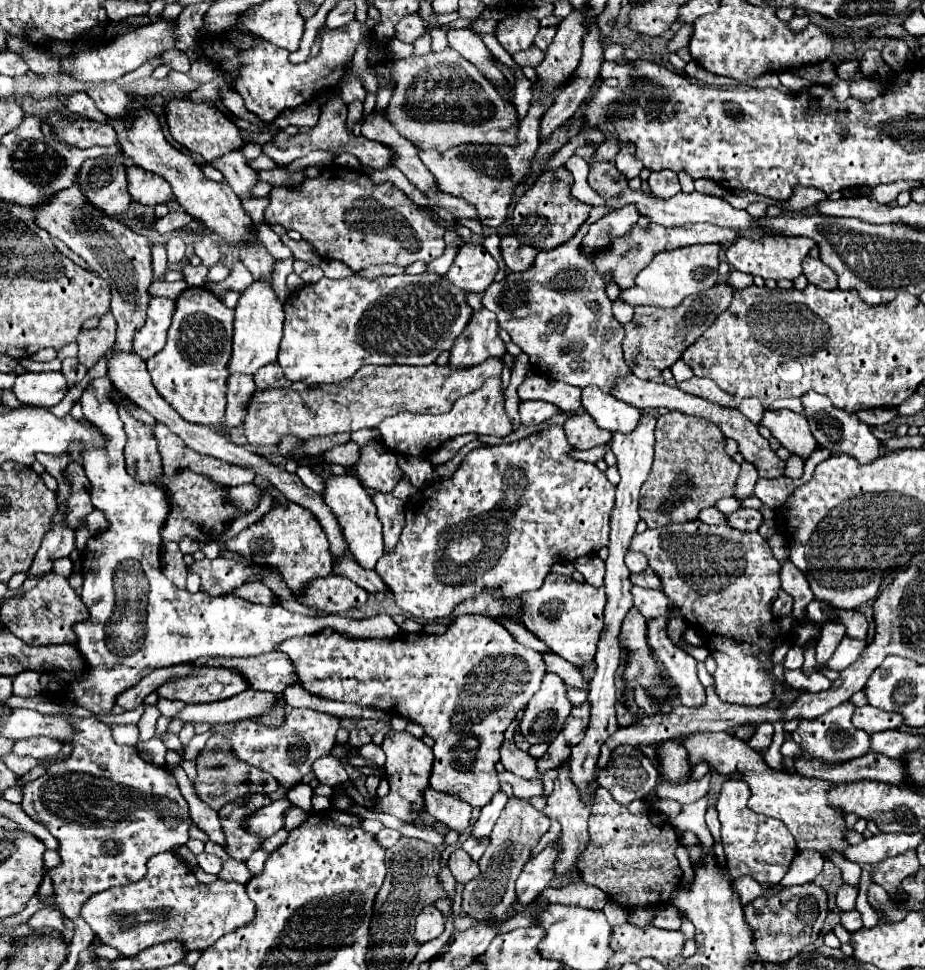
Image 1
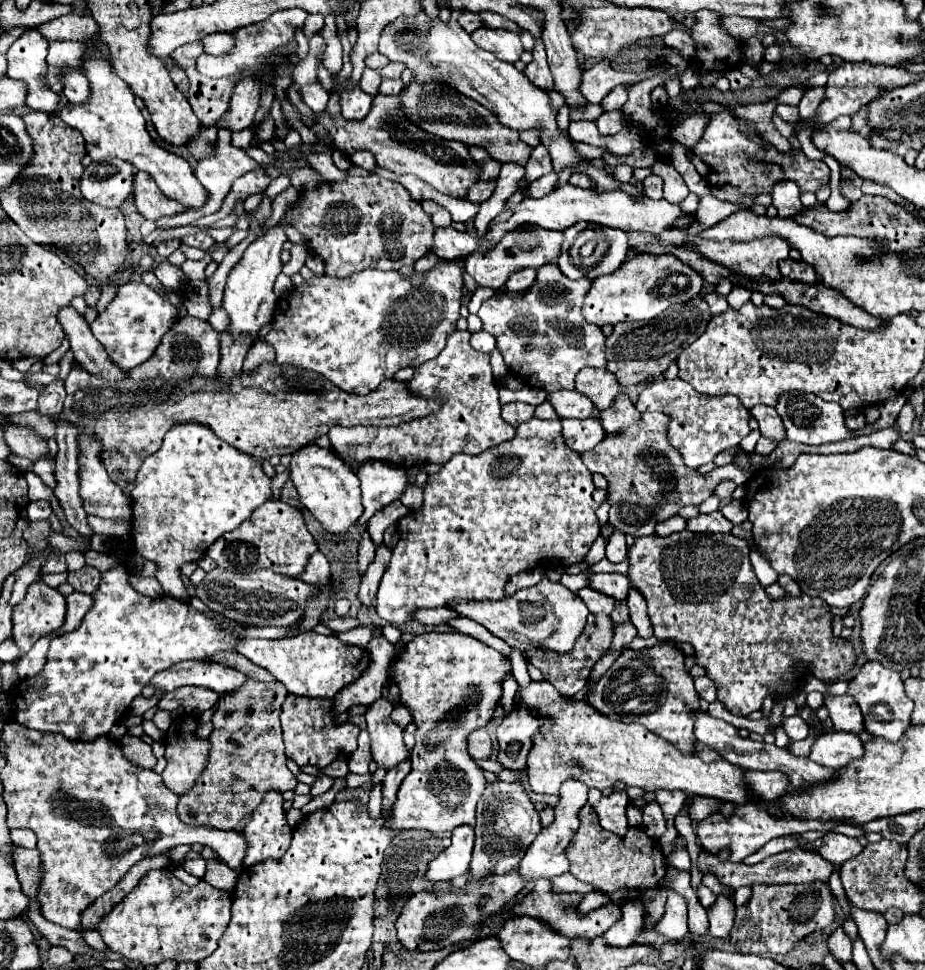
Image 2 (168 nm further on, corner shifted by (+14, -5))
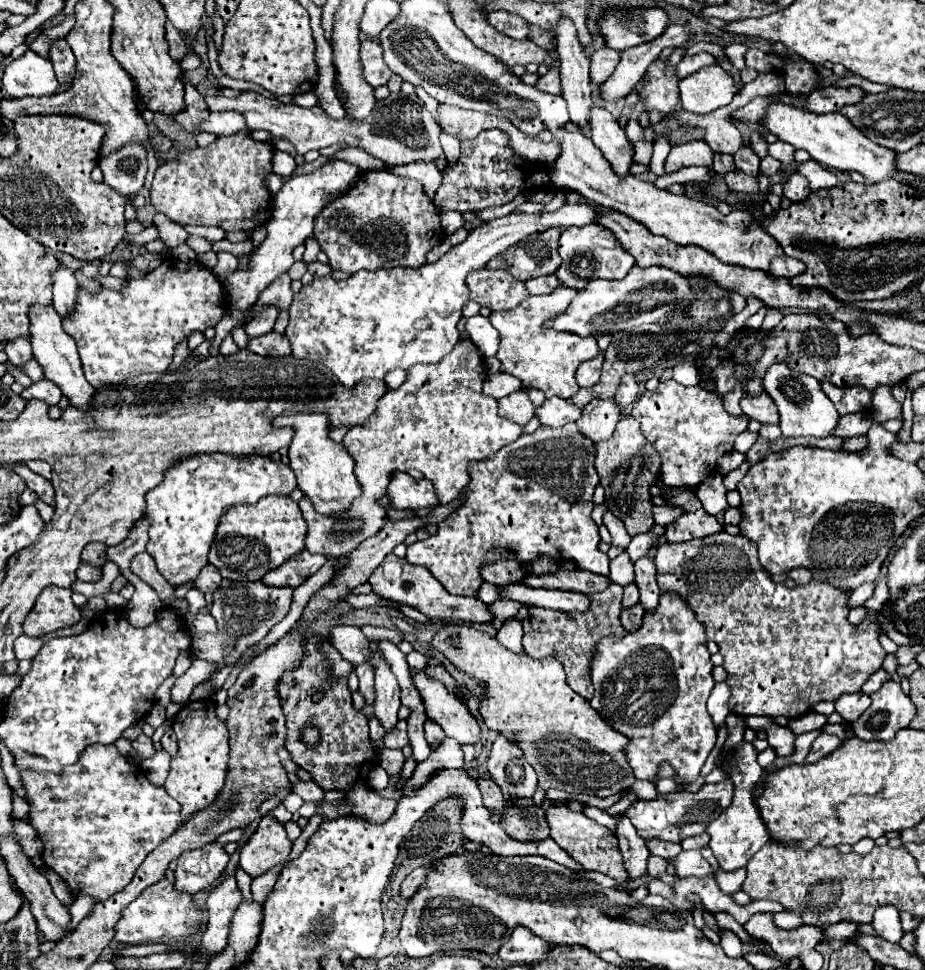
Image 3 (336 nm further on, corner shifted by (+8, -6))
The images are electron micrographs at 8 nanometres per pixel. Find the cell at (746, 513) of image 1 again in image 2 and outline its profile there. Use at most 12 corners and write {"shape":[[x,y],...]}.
{"shape":[[721,511],[699,513],[687,521],[695,533],[731,533]]}

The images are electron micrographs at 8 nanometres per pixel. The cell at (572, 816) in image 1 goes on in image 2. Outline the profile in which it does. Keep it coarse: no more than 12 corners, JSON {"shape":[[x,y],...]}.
{"shape":[[551,683],[521,701],[549,715],[533,735],[529,785],[559,795],[569,777],[681,789],[765,807],[745,769],[613,721]]}

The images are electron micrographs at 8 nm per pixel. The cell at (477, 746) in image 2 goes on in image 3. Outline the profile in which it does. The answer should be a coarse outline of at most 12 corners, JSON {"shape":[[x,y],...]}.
{"shape":[[411,672],[427,716],[459,744],[481,740],[477,720],[439,680]]}

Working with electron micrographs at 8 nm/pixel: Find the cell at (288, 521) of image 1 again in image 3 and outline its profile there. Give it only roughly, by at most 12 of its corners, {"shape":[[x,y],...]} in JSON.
{"shape":[[289,496],[227,508],[209,550],[225,580],[261,580],[305,548]]}

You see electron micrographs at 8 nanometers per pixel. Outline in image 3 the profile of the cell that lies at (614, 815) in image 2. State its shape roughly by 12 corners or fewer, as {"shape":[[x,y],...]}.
{"shape":[[625,816],[617,820],[629,880],[647,876],[649,850]]}

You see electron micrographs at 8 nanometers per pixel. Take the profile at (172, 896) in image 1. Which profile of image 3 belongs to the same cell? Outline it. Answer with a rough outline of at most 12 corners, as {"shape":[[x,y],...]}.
{"shape":[[169,880],[123,912],[115,940],[183,942],[203,912]]}

